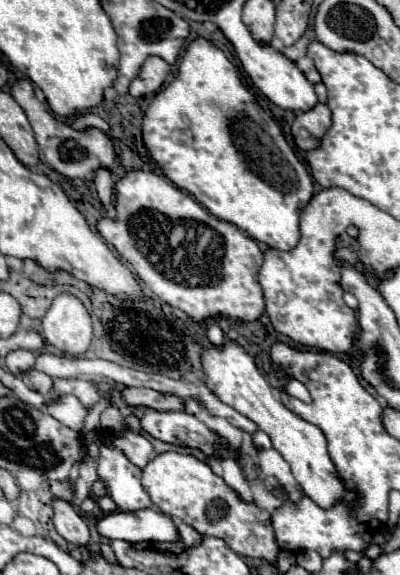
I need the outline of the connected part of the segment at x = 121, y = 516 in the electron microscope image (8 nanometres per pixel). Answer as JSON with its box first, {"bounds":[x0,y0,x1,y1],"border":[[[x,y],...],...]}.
{"bounds":[96,510,180,542],"border":[[[116,510],[98,518],[96,530],[104,538],[118,538],[126,542],[172,542],[174,538],[180,538],[172,518],[156,510]]]}

